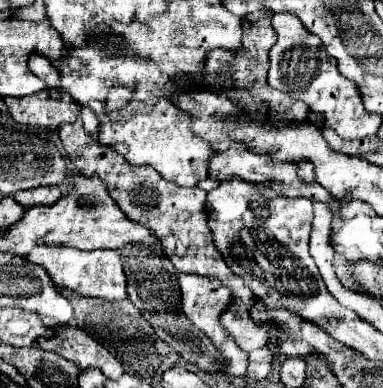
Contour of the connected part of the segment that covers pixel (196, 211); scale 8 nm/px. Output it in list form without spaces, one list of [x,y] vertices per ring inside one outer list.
[[[77,120],[75,124],[63,124],[59,128],[61,140],[65,146],[75,146],[73,148],[73,158],[75,158],[75,168],[79,172],[83,172],[85,176],[99,176],[107,188],[109,194],[117,200],[117,204],[121,206],[121,210],[135,222],[145,224],[163,244],[165,254],[169,256],[169,260],[173,262],[177,272],[183,274],[199,274],[199,276],[209,276],[211,280],[221,280],[225,282],[227,278],[231,278],[231,270],[227,268],[221,252],[217,252],[215,244],[213,244],[213,234],[207,226],[207,208],[205,208],[205,190],[201,188],[181,188],[177,184],[165,182],[163,178],[155,176],[157,172],[153,172],[151,168],[143,168],[143,166],[129,166],[125,162],[123,156],[119,156],[117,152],[103,148],[95,142],[95,138],[91,138],[89,134],[85,134],[83,128],[73,130],[75,126],[81,126],[81,122]]]

